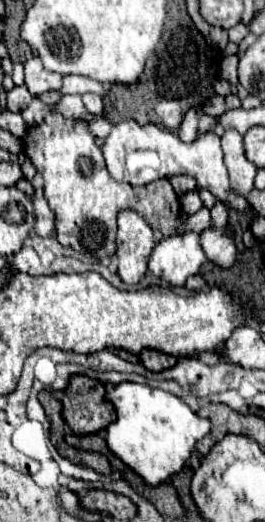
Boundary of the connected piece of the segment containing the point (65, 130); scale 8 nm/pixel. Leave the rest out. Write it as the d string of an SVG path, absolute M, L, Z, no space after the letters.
M58 113L46 115L42 125L26 131L24 151L44 179L44 195L56 215L56 239L60 245L72 247L78 253L90 253L94 259L112 255L116 251L116 215L122 209L136 211L150 223L152 229L160 229L164 237L170 237L178 231L180 203L170 181L162 179L146 187L132 187L114 181L106 171L102 149L96 145L94 135L82 121L64 119Z

